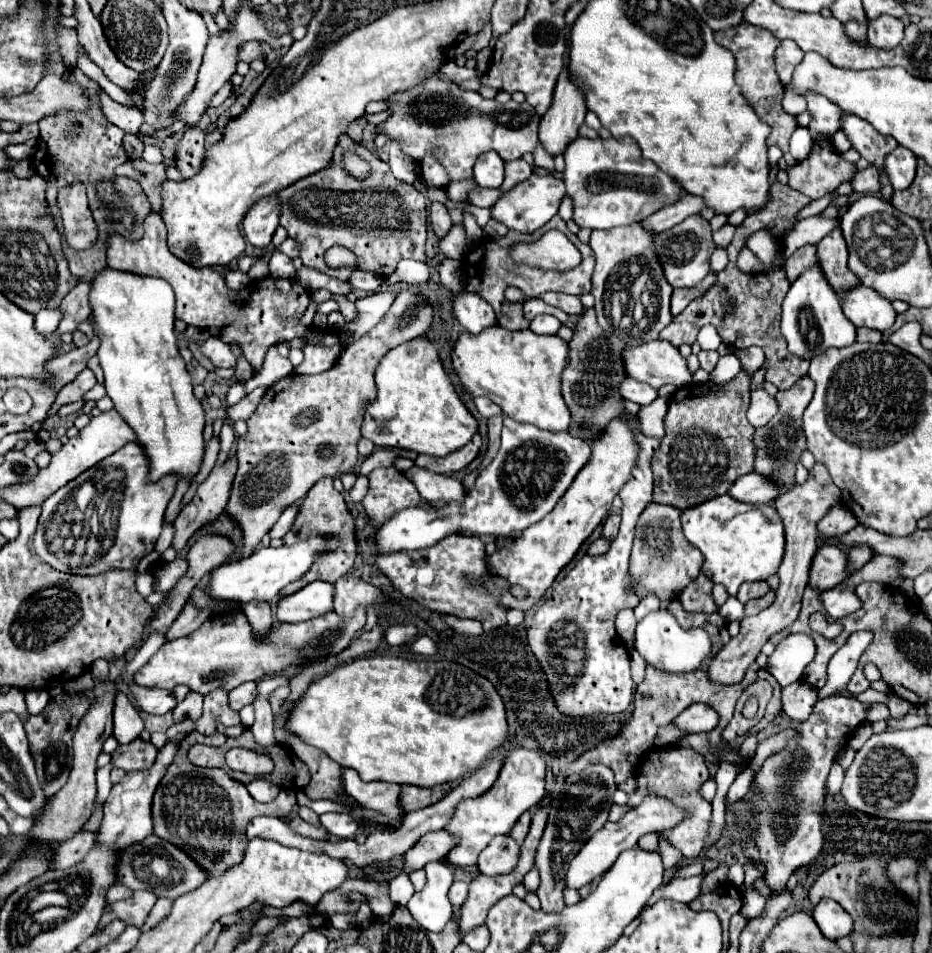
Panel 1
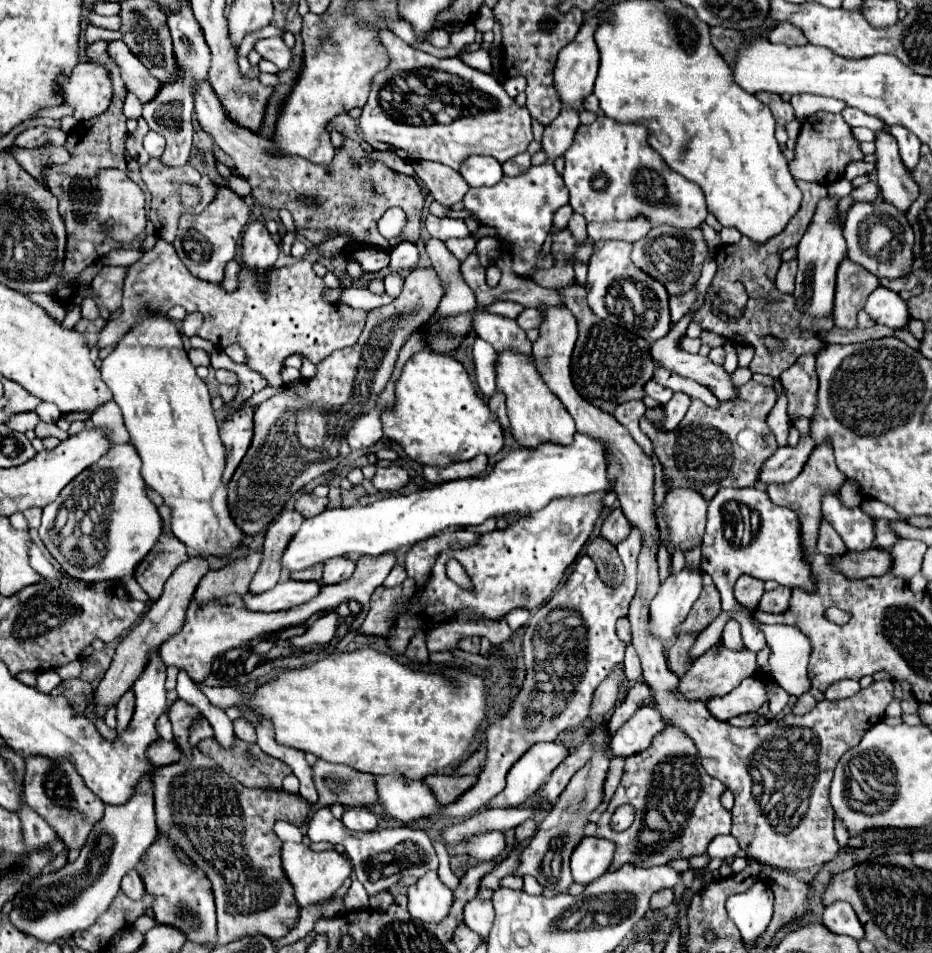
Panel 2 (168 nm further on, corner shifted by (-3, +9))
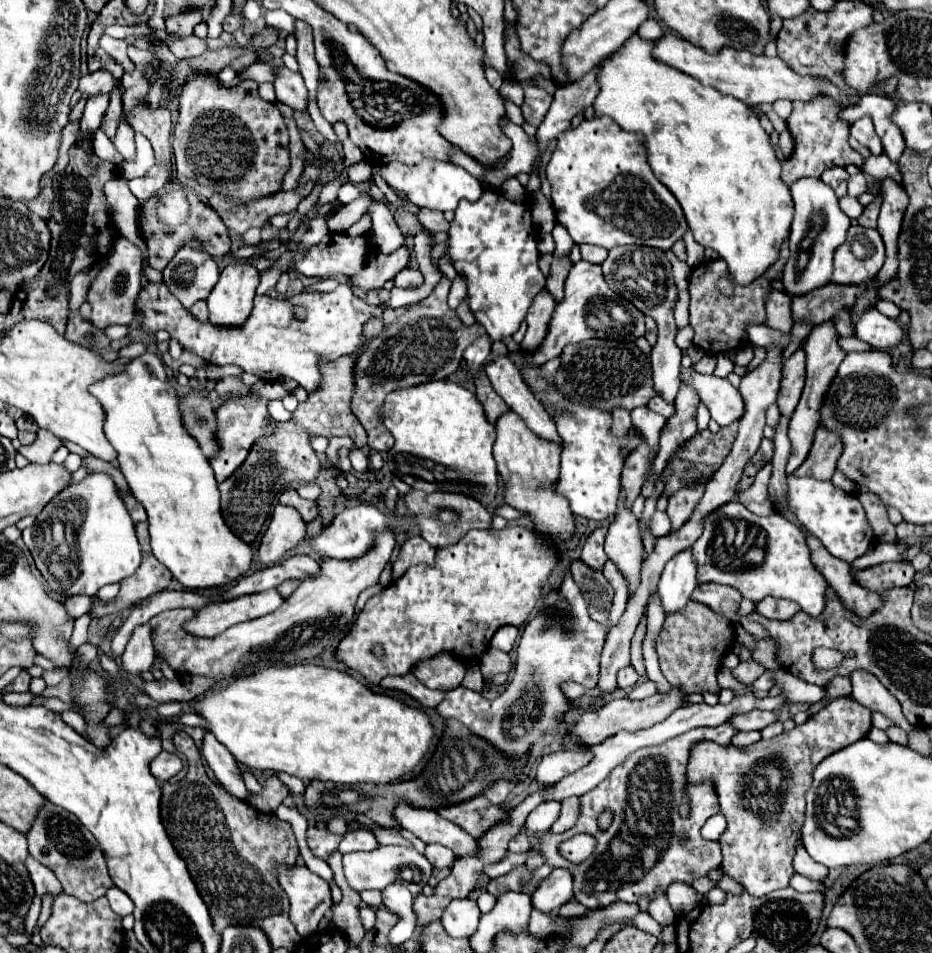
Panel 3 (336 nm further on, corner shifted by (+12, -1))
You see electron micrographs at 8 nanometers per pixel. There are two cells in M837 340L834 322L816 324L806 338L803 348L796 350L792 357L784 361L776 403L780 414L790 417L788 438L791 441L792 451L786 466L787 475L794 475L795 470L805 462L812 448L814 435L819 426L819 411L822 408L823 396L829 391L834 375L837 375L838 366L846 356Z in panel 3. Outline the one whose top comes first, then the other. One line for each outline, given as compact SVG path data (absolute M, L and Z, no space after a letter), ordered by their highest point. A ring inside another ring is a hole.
M828 321L814 325L813 331L810 332L803 345L806 353L806 381L802 396L790 417L788 426L788 438L791 441L792 451L786 466L787 475L794 475L795 470L805 462L812 448L814 435L819 426L819 411L822 408L823 396L826 395L826 391L829 391L830 383L833 382L834 375L837 375L838 366L841 365L842 359L846 356L837 340L838 335L834 322Z
M796 350L792 357L784 361L782 380L777 395L777 407L780 414L791 417L802 396L806 381L806 353L805 350Z

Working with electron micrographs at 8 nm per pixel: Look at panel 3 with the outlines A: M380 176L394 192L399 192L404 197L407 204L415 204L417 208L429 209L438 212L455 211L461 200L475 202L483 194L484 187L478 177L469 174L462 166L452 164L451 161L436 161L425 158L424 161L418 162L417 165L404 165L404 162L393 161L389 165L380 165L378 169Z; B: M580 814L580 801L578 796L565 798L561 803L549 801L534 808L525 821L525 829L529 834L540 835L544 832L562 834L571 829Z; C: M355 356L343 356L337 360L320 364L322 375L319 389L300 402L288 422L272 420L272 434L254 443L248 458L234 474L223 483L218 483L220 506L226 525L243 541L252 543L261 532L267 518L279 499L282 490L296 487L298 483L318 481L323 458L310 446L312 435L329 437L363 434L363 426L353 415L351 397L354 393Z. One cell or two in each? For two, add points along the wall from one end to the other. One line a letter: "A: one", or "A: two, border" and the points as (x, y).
A: one
B: two, border (560, 803), (559, 815), (550, 826), (550, 830)
C: one

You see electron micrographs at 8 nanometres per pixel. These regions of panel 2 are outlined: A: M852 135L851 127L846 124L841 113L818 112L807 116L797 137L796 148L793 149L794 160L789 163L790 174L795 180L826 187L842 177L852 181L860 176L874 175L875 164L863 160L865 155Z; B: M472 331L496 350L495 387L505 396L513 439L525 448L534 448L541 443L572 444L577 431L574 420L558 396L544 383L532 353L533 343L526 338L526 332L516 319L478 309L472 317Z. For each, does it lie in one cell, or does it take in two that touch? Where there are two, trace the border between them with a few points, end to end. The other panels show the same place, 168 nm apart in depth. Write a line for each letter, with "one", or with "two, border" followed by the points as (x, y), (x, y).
A: two, border (862, 159), (852, 161), (844, 169), (843, 176)
B: two, border (496, 352), (514, 350), (522, 354), (531, 353)

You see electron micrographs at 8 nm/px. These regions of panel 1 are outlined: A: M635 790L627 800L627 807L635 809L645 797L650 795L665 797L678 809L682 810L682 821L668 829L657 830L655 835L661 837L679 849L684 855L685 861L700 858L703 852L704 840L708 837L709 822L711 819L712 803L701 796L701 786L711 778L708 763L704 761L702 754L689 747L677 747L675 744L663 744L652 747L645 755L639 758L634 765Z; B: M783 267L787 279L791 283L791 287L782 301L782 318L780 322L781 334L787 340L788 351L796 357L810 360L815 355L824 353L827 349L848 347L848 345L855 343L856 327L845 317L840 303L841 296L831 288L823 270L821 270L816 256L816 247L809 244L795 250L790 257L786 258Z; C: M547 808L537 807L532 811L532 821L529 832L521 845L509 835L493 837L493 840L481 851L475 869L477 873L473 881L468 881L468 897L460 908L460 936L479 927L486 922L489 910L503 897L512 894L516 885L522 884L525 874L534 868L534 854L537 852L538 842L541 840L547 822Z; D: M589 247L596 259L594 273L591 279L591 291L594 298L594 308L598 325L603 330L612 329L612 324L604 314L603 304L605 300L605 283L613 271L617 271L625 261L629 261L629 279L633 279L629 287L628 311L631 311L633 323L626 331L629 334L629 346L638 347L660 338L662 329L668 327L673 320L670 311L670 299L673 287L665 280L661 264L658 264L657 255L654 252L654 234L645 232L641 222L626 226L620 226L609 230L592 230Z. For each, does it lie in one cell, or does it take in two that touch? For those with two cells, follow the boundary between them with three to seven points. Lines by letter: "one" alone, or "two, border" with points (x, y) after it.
A: one
B: two, border (817, 262), (814, 261), (792, 283)
C: two, border (520, 845), (516, 863), (508, 872), (493, 875), (477, 873)
D: one

